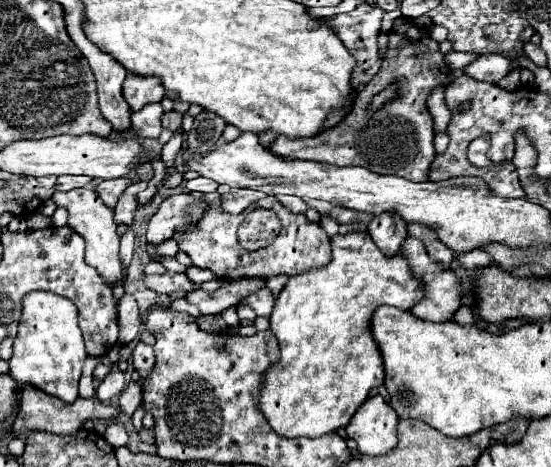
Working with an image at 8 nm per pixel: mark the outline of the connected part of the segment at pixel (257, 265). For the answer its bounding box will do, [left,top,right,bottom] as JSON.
[174,192,332,280]

